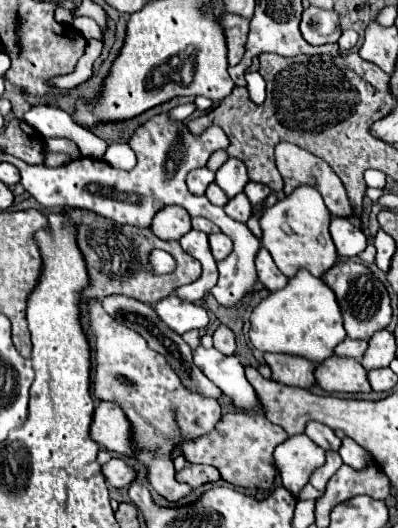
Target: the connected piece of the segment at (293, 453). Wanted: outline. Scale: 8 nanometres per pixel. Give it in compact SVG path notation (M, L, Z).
M306 434L290 436L274 450L282 486L286 486L286 482L308 482L310 474L324 464L324 456L324 450Z

